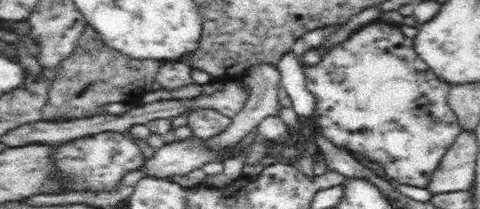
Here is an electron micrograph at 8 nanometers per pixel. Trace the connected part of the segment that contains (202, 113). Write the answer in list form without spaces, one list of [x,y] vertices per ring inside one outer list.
[[[212,108],[197,109],[188,115],[187,121],[186,126],[194,132],[194,137],[198,141],[210,139],[210,137],[226,131],[230,127],[230,123],[232,123],[231,118]]]

